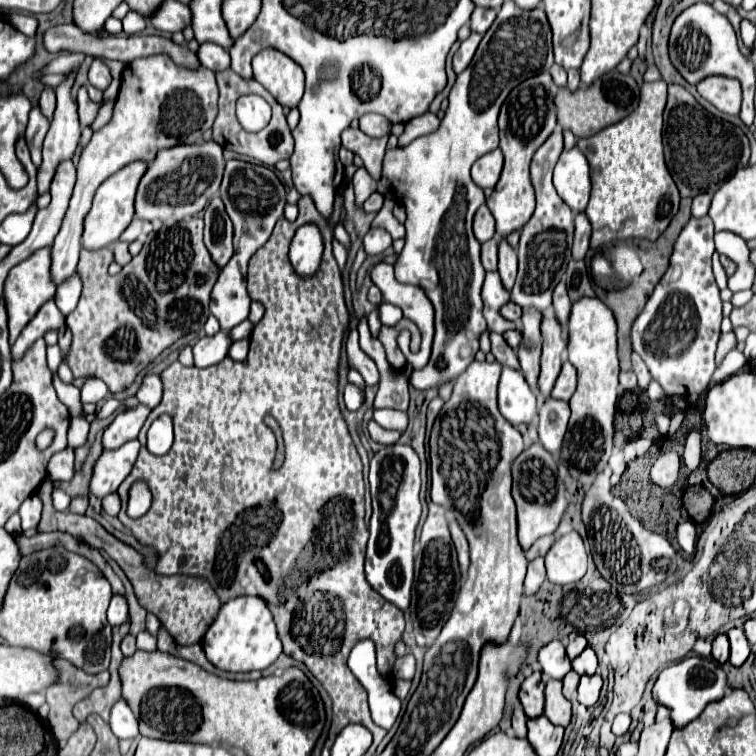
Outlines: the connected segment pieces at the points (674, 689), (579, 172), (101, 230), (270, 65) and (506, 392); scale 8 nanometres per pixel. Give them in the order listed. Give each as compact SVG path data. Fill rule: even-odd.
M685 658L683 662L671 664L669 668L665 668L655 686L653 686L653 698L657 700L657 704L667 706L671 710L671 720L675 724L675 728L683 728L689 722L693 722L709 702L717 702L725 696L727 690L727 674L725 670L709 658Z
M579 148L565 150L559 158L559 164L555 166L553 184L559 194L559 198L573 210L573 214L585 212L589 202L589 164L587 158Z
M141 160L127 164L125 168L121 168L117 174L113 174L111 178L107 178L99 186L99 190L93 198L93 206L91 206L91 210L85 218L85 232L83 232L83 238L81 238L81 242L87 250L99 250L99 248L113 244L115 240L119 240L121 232L131 224L137 184L143 178L145 170L147 170L147 162L141 162Z
M267 48L253 58L253 78L281 104L295 108L303 96L305 76L289 56Z
M507 366L499 380L499 412L513 426L529 424L537 414L535 394L529 384L523 380L519 370L511 370Z

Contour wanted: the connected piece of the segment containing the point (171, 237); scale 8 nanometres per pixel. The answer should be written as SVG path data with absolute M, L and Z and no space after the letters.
M199 216L177 222L171 228L159 228L151 232L141 252L133 256L119 274L107 274L109 262L111 260L79 260L77 264L77 272L83 280L83 292L77 308L67 316L67 326L73 332L73 344L67 362L75 378L101 378L109 392L115 394L131 386L135 376L175 340L189 332L197 332L201 324L205 324L209 316L209 294L219 276L219 268L211 264L211 256L203 244L203 218Z

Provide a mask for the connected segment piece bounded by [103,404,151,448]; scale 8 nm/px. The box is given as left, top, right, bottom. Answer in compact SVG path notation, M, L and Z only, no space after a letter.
M139 404L135 410L123 410L115 416L111 426L103 434L103 448L119 448L127 440L137 438L145 418L149 416L149 408Z

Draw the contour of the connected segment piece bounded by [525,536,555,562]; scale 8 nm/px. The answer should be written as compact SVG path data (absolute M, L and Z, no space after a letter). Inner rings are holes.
M547 536L547 538L543 538L543 540L537 540L527 552L525 552L525 558L527 558L527 562L531 562L533 558L537 558L537 556L543 556L549 548L551 548L551 544L555 542L555 536Z

